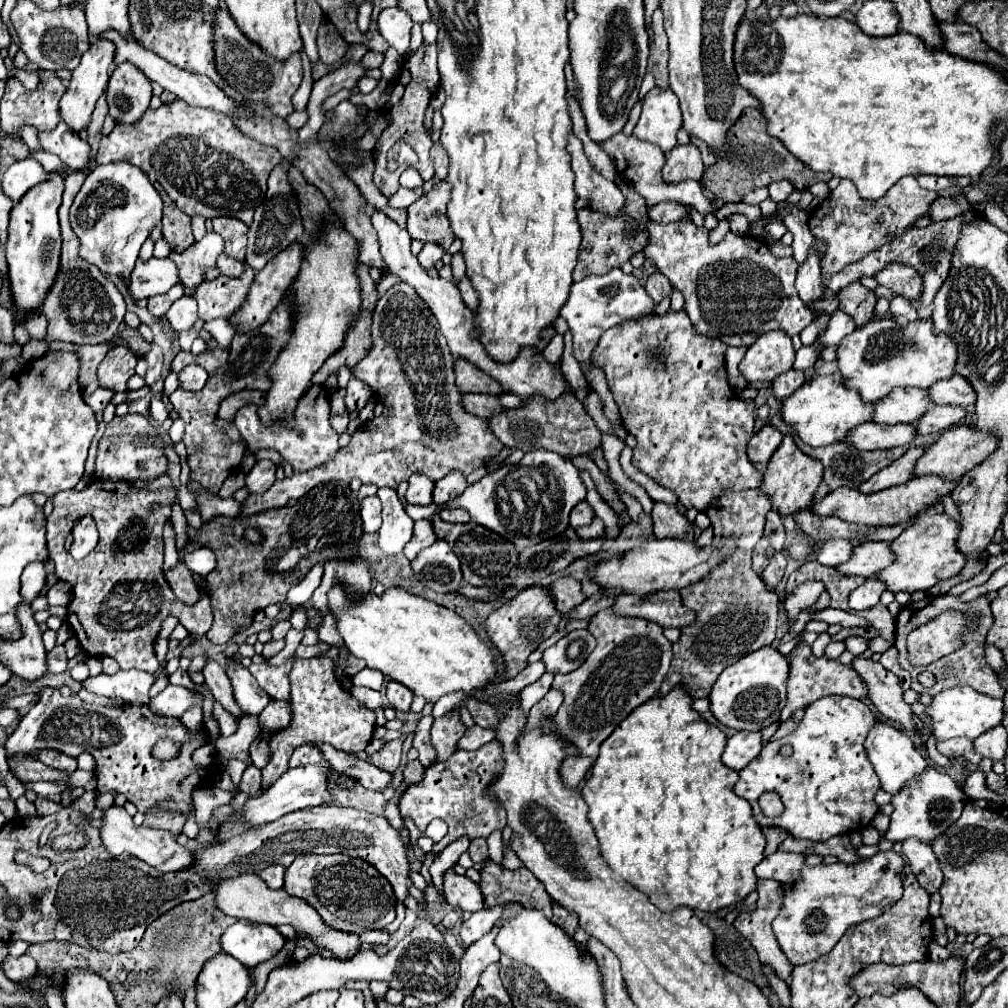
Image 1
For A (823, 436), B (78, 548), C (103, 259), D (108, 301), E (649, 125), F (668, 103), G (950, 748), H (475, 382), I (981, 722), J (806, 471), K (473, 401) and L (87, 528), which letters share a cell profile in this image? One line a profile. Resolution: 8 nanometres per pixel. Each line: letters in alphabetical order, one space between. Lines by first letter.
A
B L
C
D
E F
G
H
I
J
K

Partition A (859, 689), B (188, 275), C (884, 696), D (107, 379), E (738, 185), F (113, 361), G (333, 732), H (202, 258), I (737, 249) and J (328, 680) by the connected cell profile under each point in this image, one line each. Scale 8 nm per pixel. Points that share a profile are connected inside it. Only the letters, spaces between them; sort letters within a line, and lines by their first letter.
A
B H
C
D F
E
G J
I

